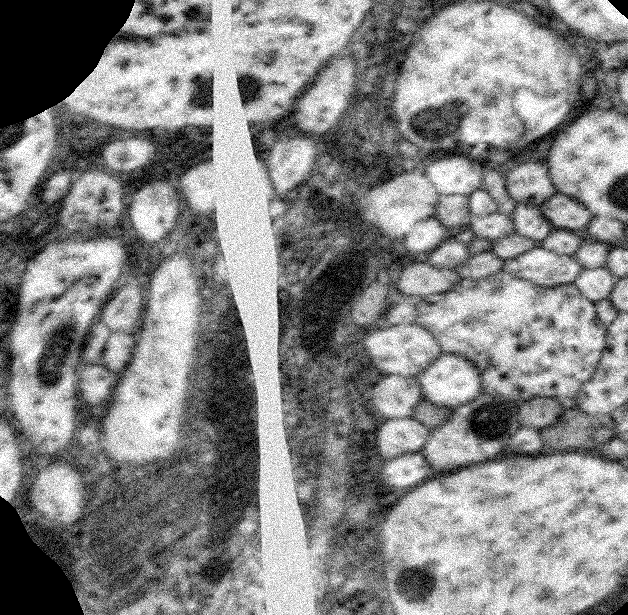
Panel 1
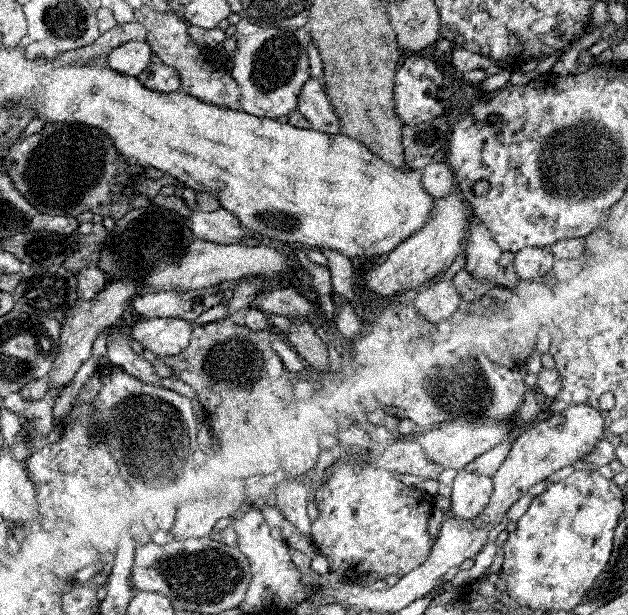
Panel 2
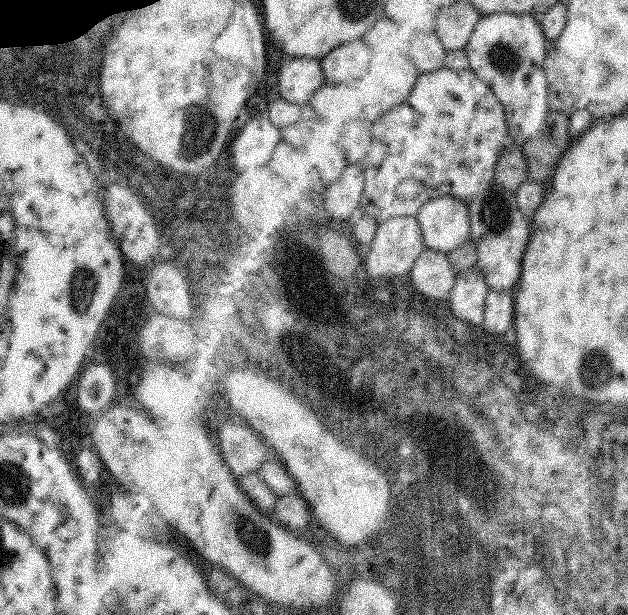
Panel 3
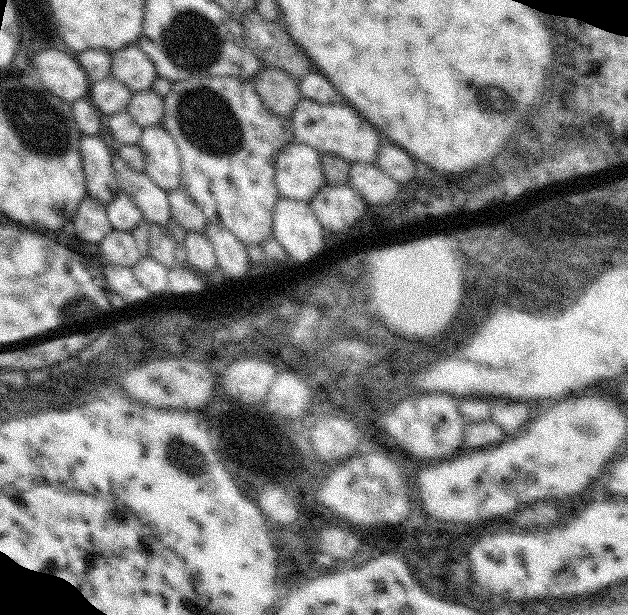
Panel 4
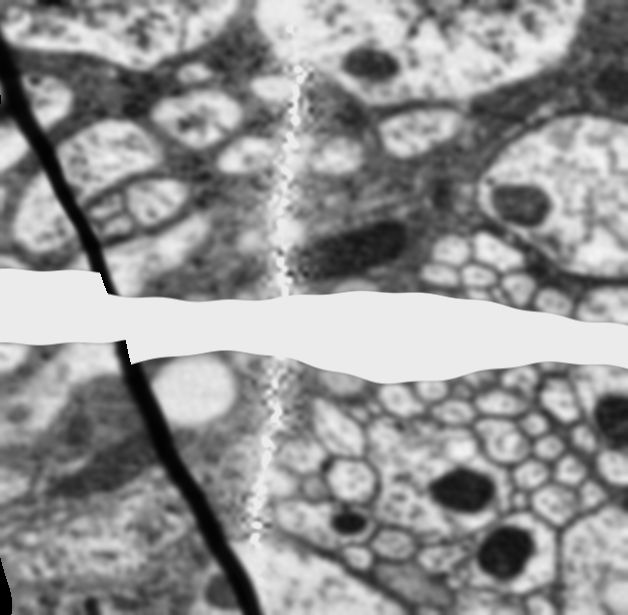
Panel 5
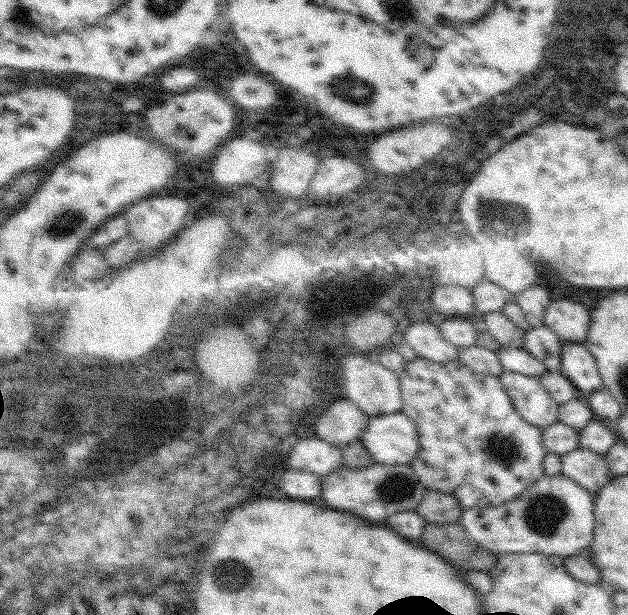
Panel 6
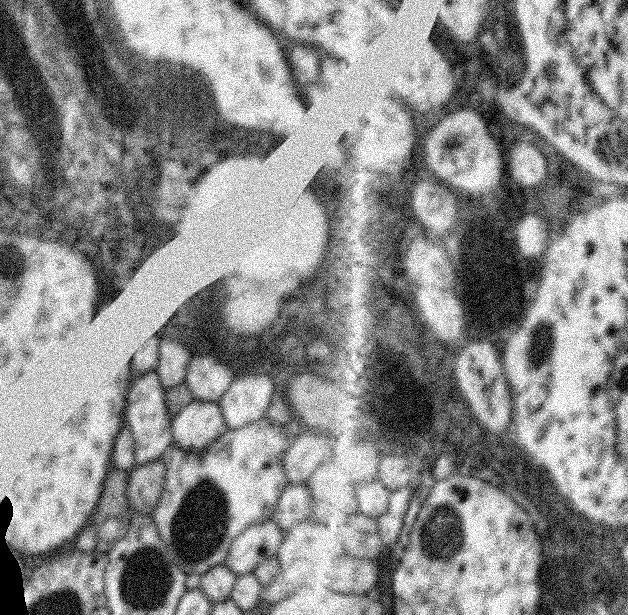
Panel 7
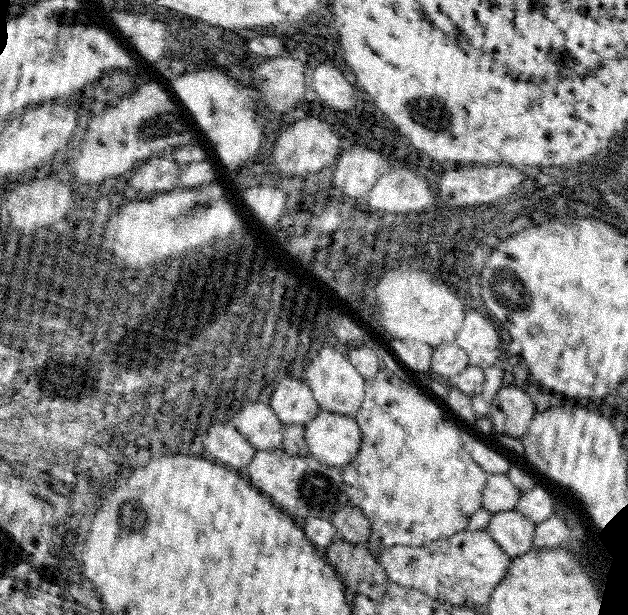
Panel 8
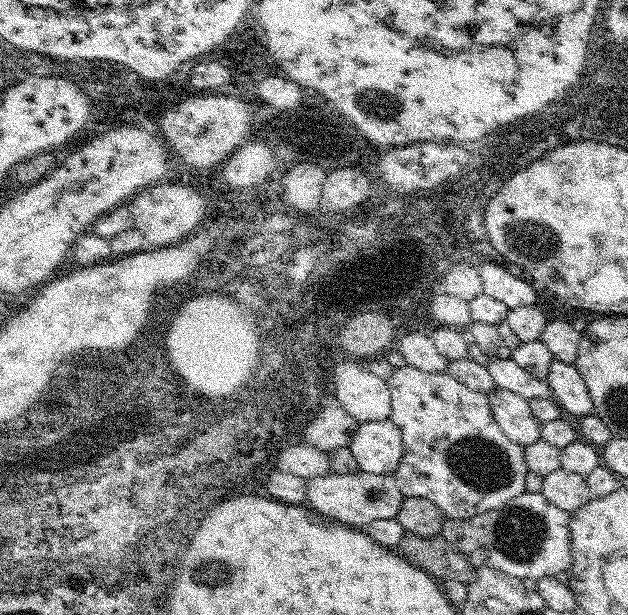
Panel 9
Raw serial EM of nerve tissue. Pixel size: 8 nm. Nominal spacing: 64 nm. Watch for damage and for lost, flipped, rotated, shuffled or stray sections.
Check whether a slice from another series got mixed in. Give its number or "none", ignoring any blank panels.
2

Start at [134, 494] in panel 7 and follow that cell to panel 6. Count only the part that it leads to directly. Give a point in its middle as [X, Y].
[439, 508]

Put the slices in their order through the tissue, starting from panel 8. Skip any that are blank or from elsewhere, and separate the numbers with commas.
8, 1, 3, 6, 5, 9, 4, 7

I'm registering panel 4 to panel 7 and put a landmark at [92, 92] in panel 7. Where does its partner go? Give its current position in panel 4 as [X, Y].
[595, 204]

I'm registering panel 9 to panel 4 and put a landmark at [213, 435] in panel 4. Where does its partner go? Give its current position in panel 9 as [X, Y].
[359, 136]

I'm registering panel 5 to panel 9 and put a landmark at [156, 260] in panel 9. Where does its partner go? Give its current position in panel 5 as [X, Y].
[141, 247]

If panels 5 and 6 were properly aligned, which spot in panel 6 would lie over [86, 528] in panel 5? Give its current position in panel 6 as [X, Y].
[91, 521]

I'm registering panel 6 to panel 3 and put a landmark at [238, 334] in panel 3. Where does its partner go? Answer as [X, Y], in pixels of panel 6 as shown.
[272, 226]

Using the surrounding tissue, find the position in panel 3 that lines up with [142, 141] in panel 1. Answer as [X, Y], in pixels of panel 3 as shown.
[86, 370]

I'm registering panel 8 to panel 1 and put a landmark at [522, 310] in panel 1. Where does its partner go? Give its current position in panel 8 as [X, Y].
[434, 453]

